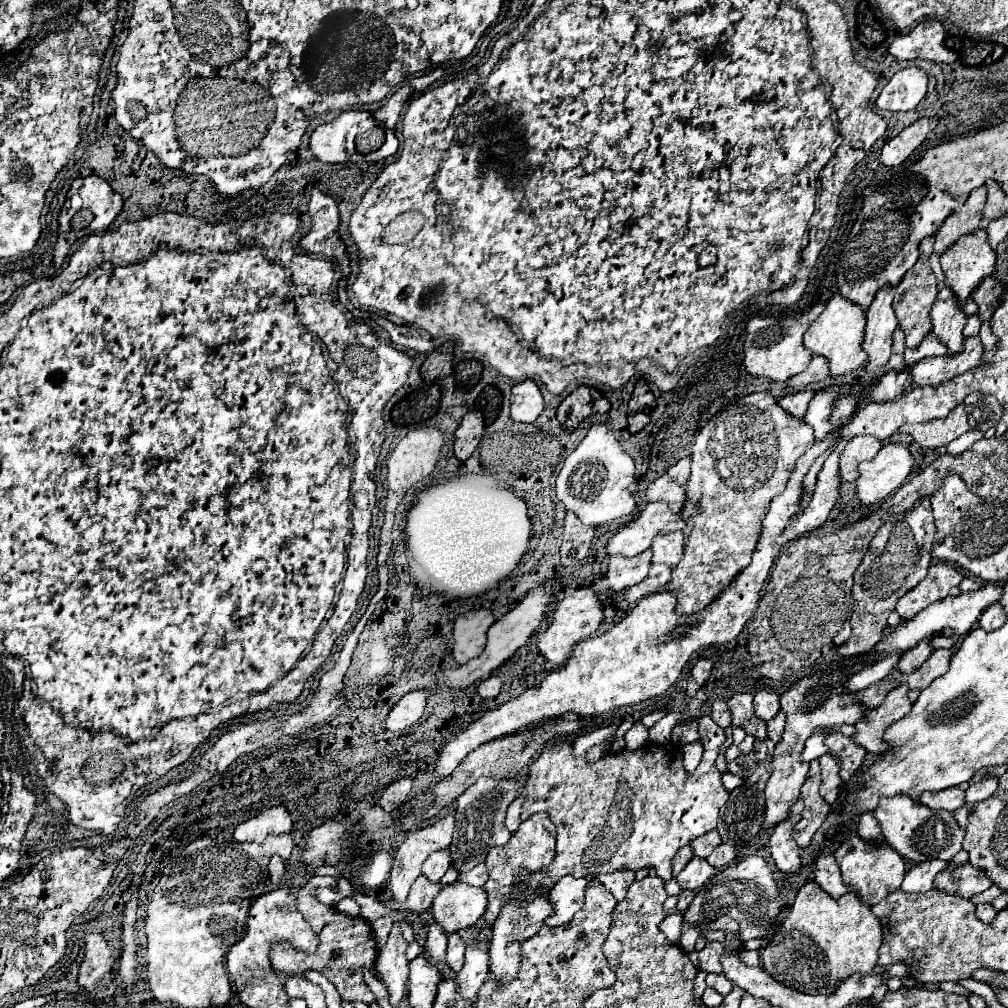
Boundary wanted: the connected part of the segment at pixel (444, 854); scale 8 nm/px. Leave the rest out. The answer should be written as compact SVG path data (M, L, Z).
M440 849L436 853L432 853L424 865L422 865L422 875L426 875L430 881L438 883L442 879L442 875L448 871L452 859L450 859L450 851L448 849Z

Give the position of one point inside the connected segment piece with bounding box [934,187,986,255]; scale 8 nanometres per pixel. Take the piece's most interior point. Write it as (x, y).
(967, 218)

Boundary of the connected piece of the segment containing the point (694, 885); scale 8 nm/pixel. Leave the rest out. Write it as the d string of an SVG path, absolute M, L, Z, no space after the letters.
M690 859L690 863L676 875L676 881L682 889L698 889L702 887L712 875L716 873L716 869L706 861L706 859Z

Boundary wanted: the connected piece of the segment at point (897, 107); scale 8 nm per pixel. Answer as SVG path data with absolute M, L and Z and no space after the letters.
M918 67L898 71L876 99L876 107L886 111L910 111L926 95L928 77Z

